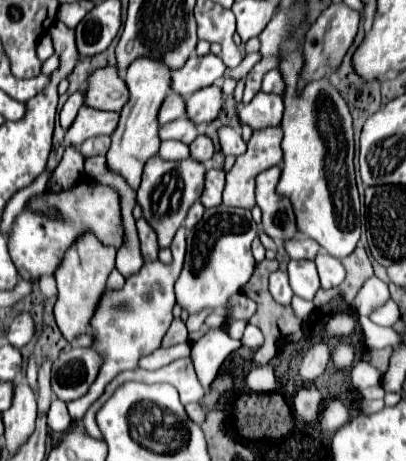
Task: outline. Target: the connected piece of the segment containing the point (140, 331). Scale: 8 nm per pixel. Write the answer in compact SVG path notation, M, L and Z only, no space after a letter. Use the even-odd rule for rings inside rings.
M183 227L175 233L171 251L173 251L171 265L163 265L161 261L145 263L143 269L139 271L139 275L133 275L125 281L125 287L121 291L111 291L111 293L109 293L109 289L105 291L105 295L91 319L91 329L97 331L93 349L105 357L105 363L99 371L99 377L91 385L89 393L67 405L69 415L73 419L81 419L85 415L89 405L103 393L105 385L115 375L119 375L125 369L135 369L139 357L153 353L161 345L161 339L173 321L173 307L175 307L173 285L181 273L183 257L185 257L185 229Z

